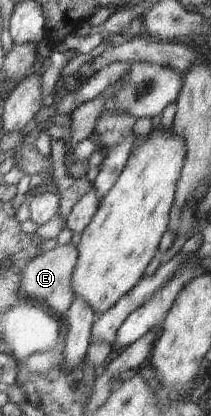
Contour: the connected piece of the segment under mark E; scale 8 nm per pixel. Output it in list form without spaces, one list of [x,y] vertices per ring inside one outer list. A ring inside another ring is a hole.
[[[72,243],[58,245],[52,250],[44,251],[38,254],[26,264],[22,271],[22,280],[20,281],[20,294],[24,298],[34,298],[46,304],[47,308],[52,308],[53,312],[66,316],[67,310],[72,304],[75,294],[72,290],[71,273],[78,262],[78,250]]]

